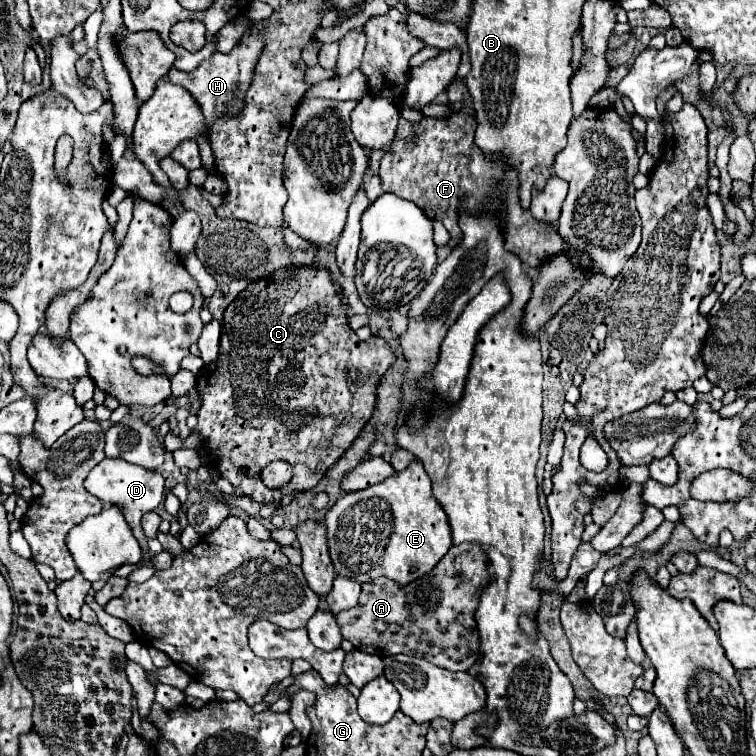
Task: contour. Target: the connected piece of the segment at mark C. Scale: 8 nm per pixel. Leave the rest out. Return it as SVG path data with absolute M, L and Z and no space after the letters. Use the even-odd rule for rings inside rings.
M280 269L274 275L270 275L268 279L258 279L256 283L248 285L248 289L244 293L240 293L236 297L236 301L226 309L224 313L224 321L222 321L222 339L220 339L220 357L214 363L208 363L200 369L198 379L196 379L196 389L200 395L200 409L198 409L198 425L194 427L194 433L200 435L200 451L202 455L208 459L208 465L224 479L228 479L238 491L242 491L246 497L258 501L258 503L274 503L280 501L284 495L296 495L300 491L308 491L312 489L322 477L324 473L342 457L342 453L352 445L352 441L360 435L360 431L364 429L364 425L368 423L368 419L372 417L374 409L376 409L376 387L380 377L386 373L388 367L392 367L392 363L396 361L396 351L388 345L386 339L382 337L370 337L368 341L360 341L356 337L356 333L350 329L348 325L348 317L346 317L346 307L342 303L342 295L338 291L338 287L330 281L330 275L326 269ZM276 459L284 459L288 463L294 465L294 477L288 485L284 485L282 489L268 489L262 481L260 481L260 471ZM242 467L248 467L248 475L240 475L238 471Z

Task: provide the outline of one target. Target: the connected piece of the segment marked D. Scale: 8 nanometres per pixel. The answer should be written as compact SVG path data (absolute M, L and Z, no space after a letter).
M106 457L106 459L102 459L102 461L88 473L84 487L86 487L92 495L96 495L98 499L102 499L104 503L112 503L112 505L118 505L118 507L124 509L124 515L126 515L130 527L134 529L136 539L140 541L140 545L142 545L142 549L144 549L144 557L146 557L144 561L140 561L140 563L134 565L123 565L114 572L115 576L127 578L132 571L148 563L148 549L146 549L148 539L146 539L144 531L142 531L140 517L142 517L146 511L154 511L154 509L160 505L160 501L162 501L162 497L164 497L164 477L162 477L158 471L148 471L148 469L144 469L144 467L140 467L140 465L132 465L132 463L124 461L124 459L116 459L116 457L108 459L108 457Z

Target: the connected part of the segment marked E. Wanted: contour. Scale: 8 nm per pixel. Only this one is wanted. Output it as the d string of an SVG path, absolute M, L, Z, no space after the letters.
M416 459L404 471L388 477L386 481L372 485L362 491L346 493L336 501L336 505L326 513L326 531L328 531L328 551L338 577L348 577L356 583L368 583L376 577L388 577L400 585L408 585L414 579L420 579L446 555L452 547L450 527L442 513L440 503L432 495L430 477L424 471L422 463Z

